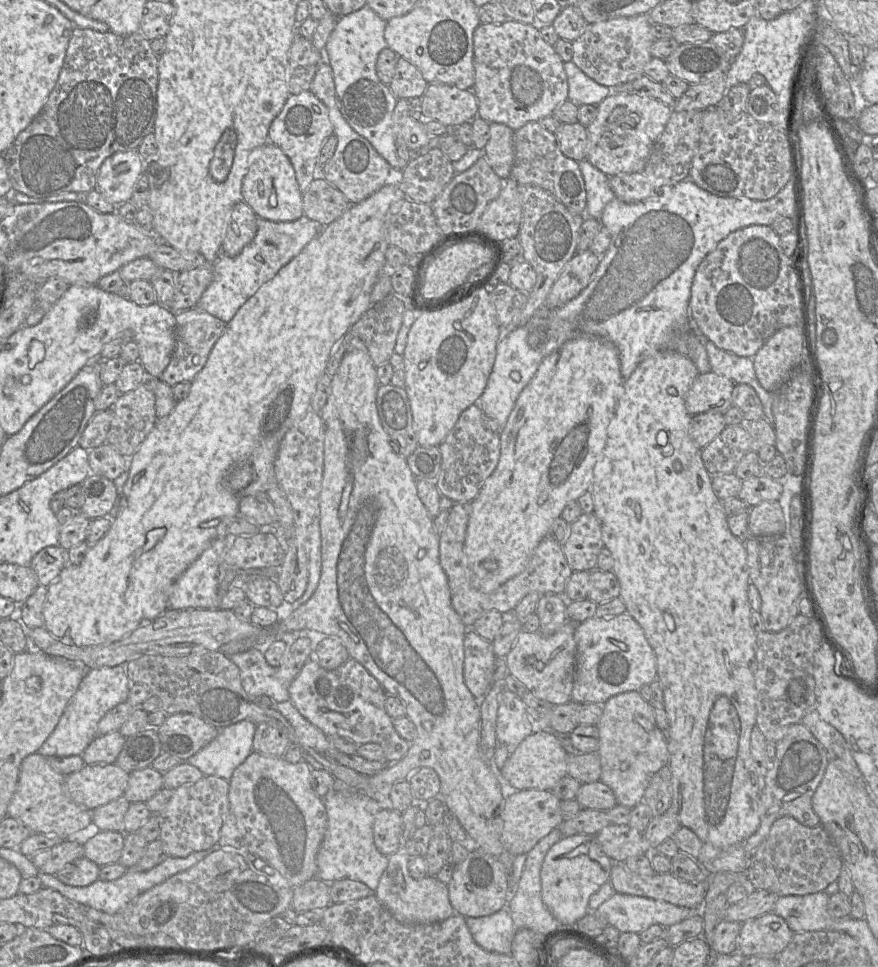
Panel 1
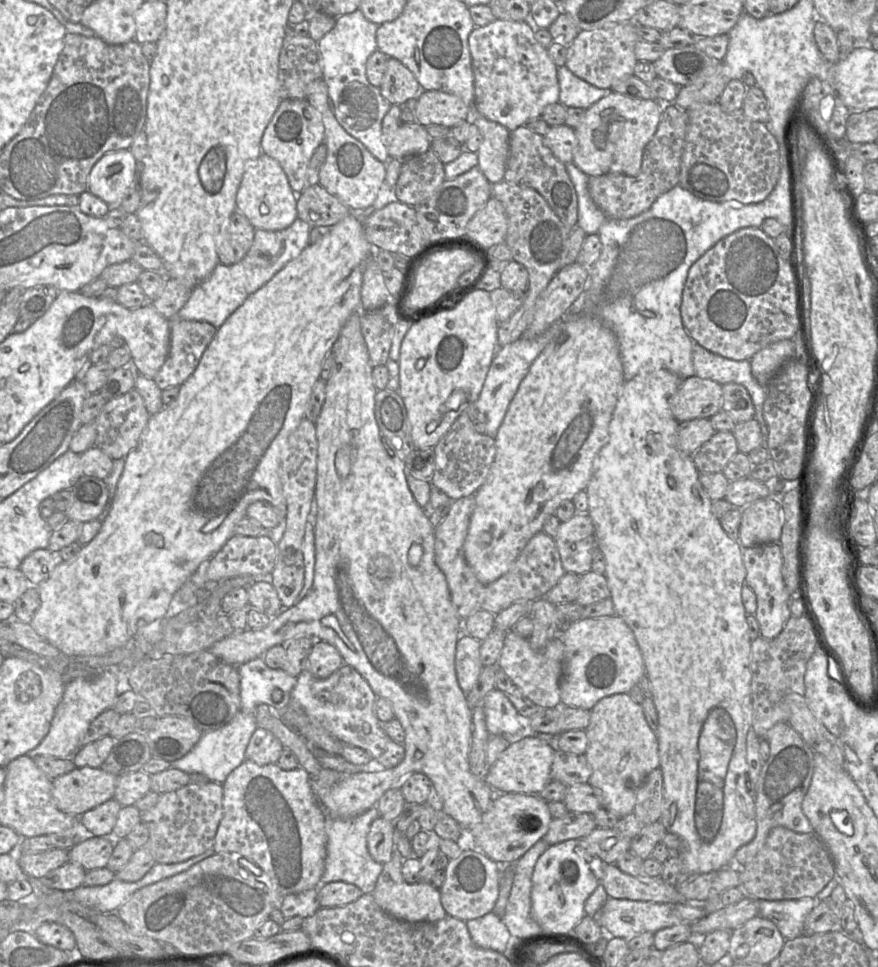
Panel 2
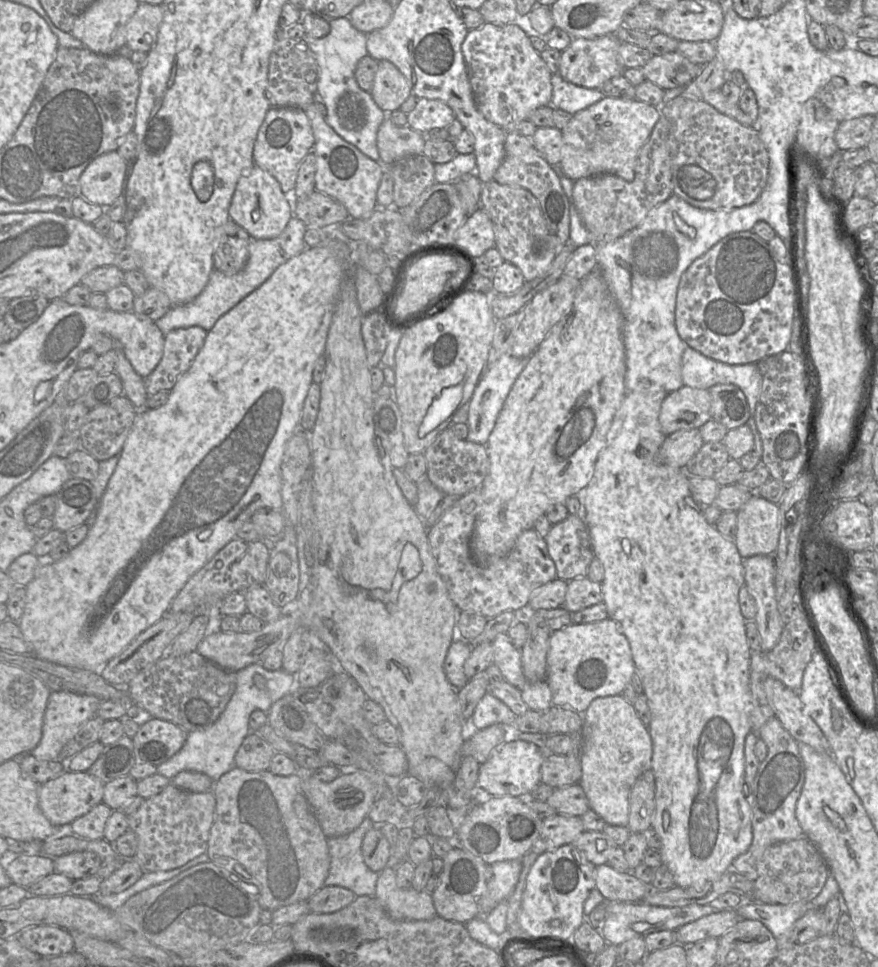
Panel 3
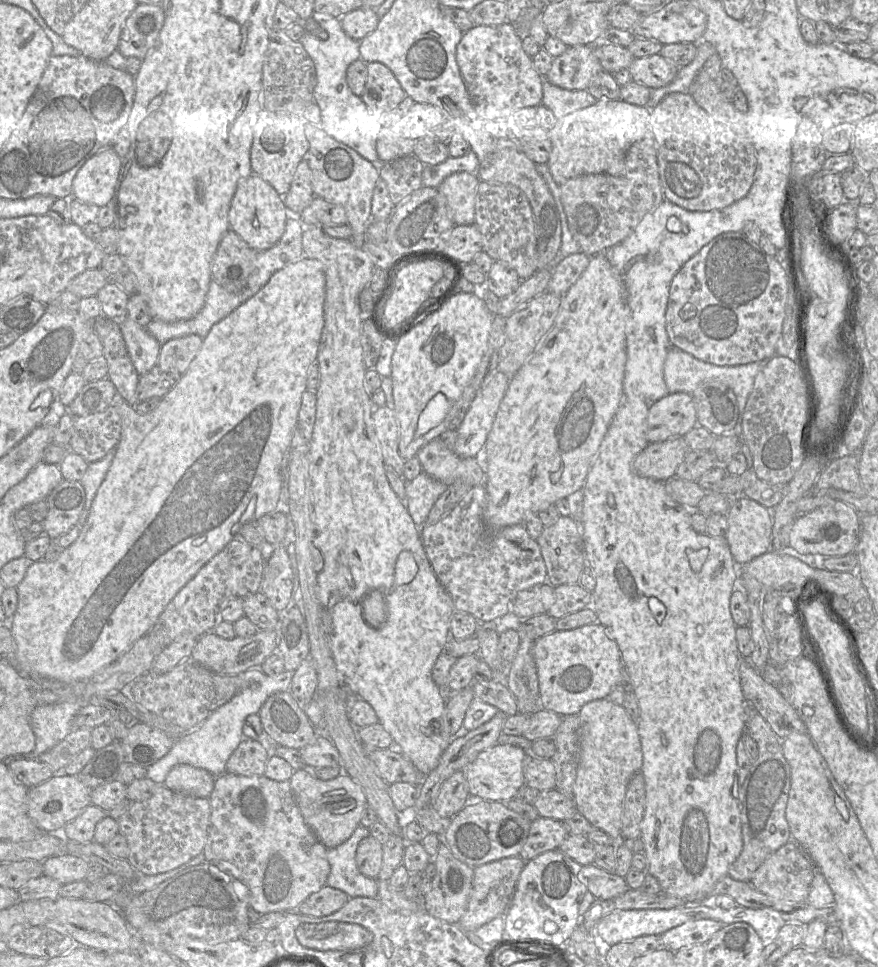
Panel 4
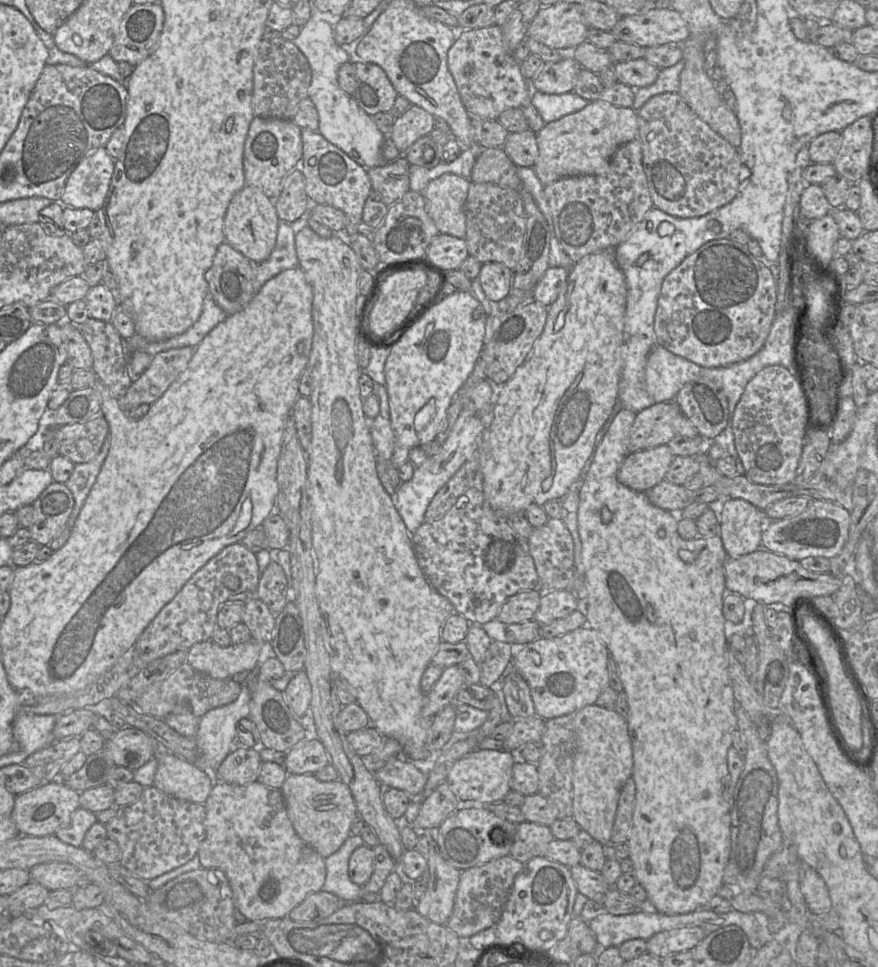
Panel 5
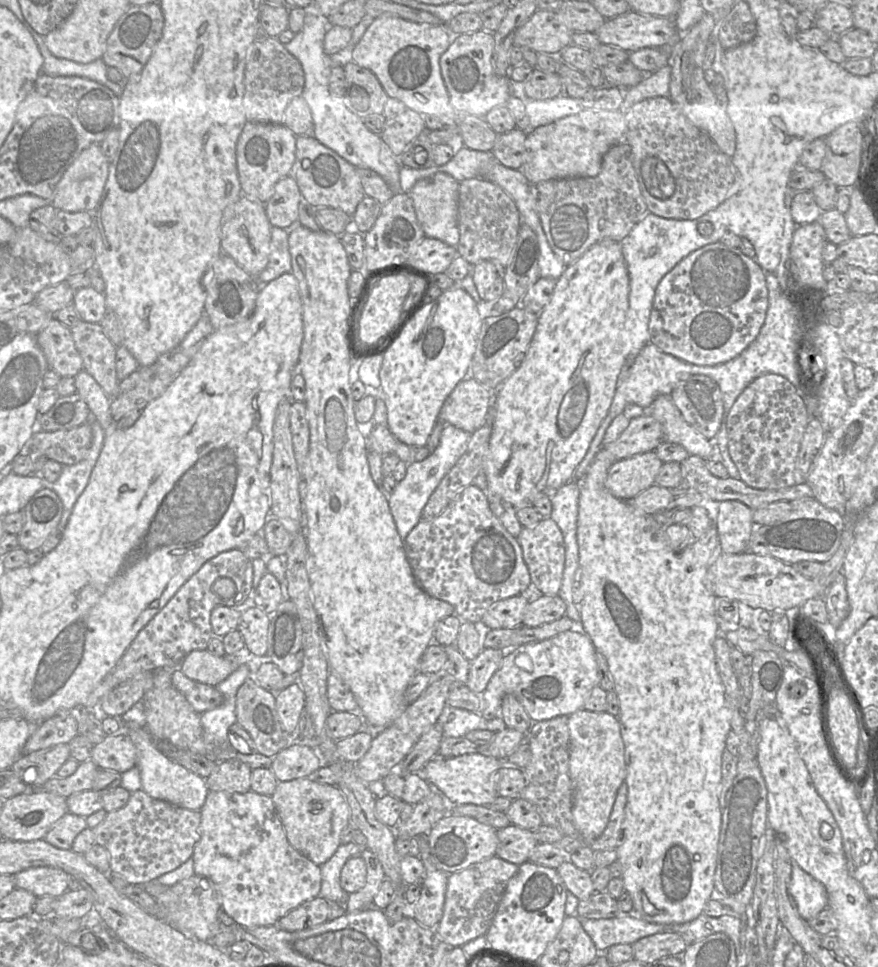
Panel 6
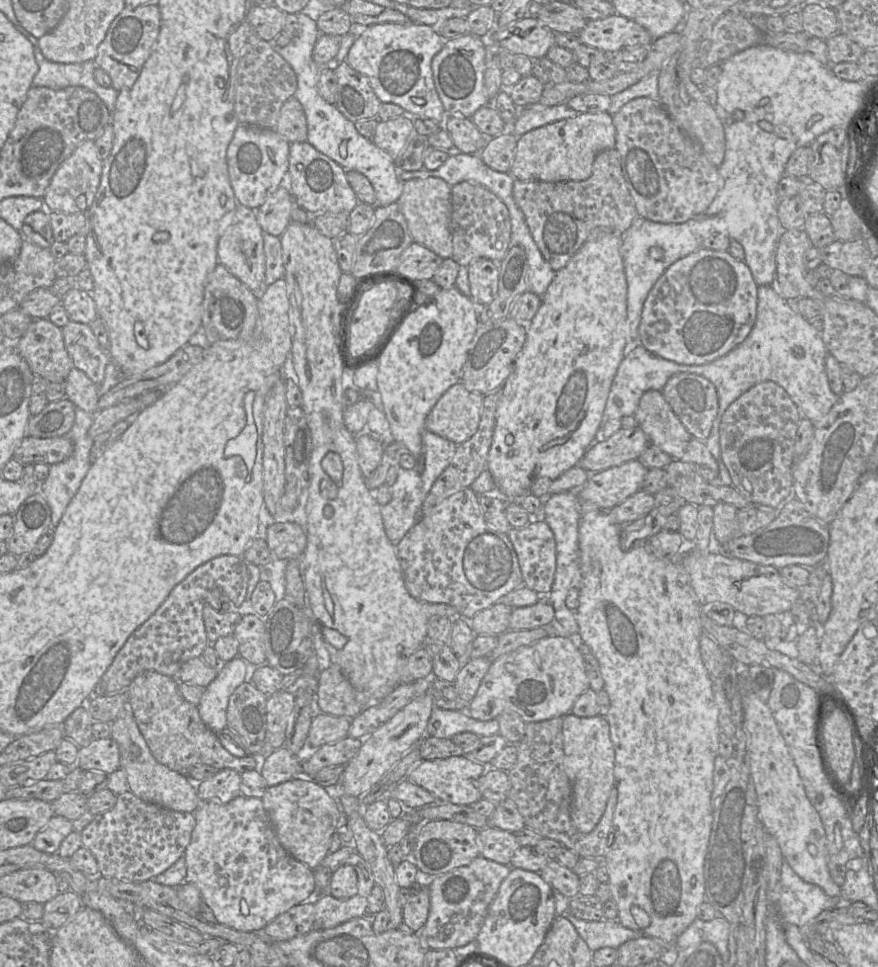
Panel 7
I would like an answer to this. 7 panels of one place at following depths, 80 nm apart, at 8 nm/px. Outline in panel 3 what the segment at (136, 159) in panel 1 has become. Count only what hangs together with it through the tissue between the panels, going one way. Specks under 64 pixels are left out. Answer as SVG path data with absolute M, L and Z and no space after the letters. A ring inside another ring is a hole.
M118 151L95 158L81 175L81 197L92 204L112 205L123 191L127 166Z

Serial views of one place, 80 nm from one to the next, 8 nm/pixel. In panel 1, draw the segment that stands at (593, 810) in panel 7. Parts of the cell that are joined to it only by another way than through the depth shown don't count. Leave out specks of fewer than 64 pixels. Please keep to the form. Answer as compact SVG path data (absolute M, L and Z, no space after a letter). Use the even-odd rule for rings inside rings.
M636 690L616 694L604 702L602 715L595 725L599 731L596 751L601 764L599 781L613 791L618 805L634 808L642 800L652 776L669 763L667 739L656 724L654 708Z

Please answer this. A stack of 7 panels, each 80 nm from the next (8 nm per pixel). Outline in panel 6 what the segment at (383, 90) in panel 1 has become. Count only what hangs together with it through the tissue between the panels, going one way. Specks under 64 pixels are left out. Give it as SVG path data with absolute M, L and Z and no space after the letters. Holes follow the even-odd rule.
M306 14L302 29L289 43L284 45L288 52L299 60L304 71L305 84L301 97L306 100L311 110L314 123L313 137L356 168L375 171L394 194L401 193L399 177L401 167L398 157L392 153L380 136L367 129L362 118L352 113L344 105L342 98L333 96L329 91L331 69L342 56L328 56L324 52L324 37L329 26L318 17Z

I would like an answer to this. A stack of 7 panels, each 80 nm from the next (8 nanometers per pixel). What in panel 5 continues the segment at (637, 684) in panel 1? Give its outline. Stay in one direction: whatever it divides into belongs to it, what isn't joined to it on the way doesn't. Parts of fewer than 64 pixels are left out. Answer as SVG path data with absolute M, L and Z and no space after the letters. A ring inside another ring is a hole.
M582 627L575 629L569 633L566 633L565 635L555 637L555 638L538 638L534 640L531 643L528 643L526 645L521 646L513 646L513 656L511 658L510 663L504 670L501 678L505 678L510 672L515 671L517 672L521 677L525 679L525 681L528 683L528 686L530 688L531 698L534 704L536 715L548 720L551 718L556 718L562 715L567 714L575 714L578 710L581 708L594 704L597 700L600 693L606 688L609 687L609 670L608 670L608 663L609 663L609 652L607 649L606 644L602 641L599 634L593 630L590 627Z

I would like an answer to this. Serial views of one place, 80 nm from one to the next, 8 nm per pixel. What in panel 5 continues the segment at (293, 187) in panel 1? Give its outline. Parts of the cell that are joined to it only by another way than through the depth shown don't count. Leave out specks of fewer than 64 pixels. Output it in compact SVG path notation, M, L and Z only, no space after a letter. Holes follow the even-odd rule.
M244 186L230 201L224 217L225 242L255 263L265 261L276 245L280 224L274 200L259 188Z

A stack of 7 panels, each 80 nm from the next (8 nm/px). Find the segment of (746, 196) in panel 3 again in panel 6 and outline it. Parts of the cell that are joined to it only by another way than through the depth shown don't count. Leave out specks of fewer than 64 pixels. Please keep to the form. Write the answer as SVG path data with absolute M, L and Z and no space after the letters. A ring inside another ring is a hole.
M669 96L646 98L624 115L627 123L625 143L631 146L636 177L650 213L669 219L693 220L726 199L736 179L732 158L722 152L705 131L692 124Z

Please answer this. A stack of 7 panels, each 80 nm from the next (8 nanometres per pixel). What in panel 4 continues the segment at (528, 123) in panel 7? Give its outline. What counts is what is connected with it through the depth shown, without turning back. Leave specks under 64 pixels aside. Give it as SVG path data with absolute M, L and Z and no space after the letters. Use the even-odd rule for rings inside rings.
M544 78L542 105L550 109L557 119L587 108L596 101L587 90L567 90L551 84Z

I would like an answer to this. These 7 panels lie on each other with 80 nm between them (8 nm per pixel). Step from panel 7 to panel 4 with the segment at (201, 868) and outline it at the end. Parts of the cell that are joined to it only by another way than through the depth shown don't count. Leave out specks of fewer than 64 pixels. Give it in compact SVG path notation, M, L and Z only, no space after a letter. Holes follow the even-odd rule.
M223 773L215 779L209 802L210 824L203 855L206 862L227 861L240 870L242 882L250 892L251 909L261 915L296 911L304 900L326 885L330 873L328 848L305 823L289 780L279 782L264 775L242 776Z

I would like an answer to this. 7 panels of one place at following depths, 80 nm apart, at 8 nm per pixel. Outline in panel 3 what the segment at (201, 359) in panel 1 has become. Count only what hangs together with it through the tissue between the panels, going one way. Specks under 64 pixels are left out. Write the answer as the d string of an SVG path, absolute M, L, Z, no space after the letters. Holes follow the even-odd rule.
M200 326L177 328L165 335L163 355L151 374L144 378L148 396L171 390L190 368L202 348L207 331Z

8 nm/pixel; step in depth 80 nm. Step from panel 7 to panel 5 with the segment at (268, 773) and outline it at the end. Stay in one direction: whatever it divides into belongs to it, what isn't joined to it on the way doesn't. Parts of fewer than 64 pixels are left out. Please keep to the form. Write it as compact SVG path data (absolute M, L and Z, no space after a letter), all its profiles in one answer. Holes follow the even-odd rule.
M302 740L286 752L284 768L288 774L318 772L329 764L323 744L318 740Z

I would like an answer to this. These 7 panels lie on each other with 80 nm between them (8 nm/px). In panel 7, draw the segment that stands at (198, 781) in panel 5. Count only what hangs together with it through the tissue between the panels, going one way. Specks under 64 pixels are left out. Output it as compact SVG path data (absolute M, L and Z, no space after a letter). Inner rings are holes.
M130 706L123 709L112 722L111 738L118 745L120 769L126 772L129 791L135 796L147 803L178 812L194 813L199 808L201 800L197 794L196 784L188 776L169 769L154 758L139 730Z

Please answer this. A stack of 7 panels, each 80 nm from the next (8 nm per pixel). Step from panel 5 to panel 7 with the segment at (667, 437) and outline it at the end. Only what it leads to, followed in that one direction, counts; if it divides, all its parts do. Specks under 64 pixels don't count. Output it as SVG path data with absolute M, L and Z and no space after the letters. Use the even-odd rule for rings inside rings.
M639 426L620 428L611 437L591 445L577 466L590 474L619 466L638 457L650 442Z

